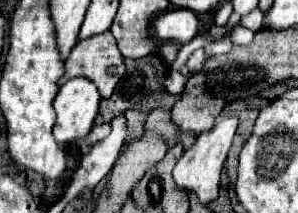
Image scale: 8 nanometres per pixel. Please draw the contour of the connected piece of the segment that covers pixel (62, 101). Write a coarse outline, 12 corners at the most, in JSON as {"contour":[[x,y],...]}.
{"contour":[[87,78],[67,80],[53,100],[55,140],[87,136],[101,96]]}

